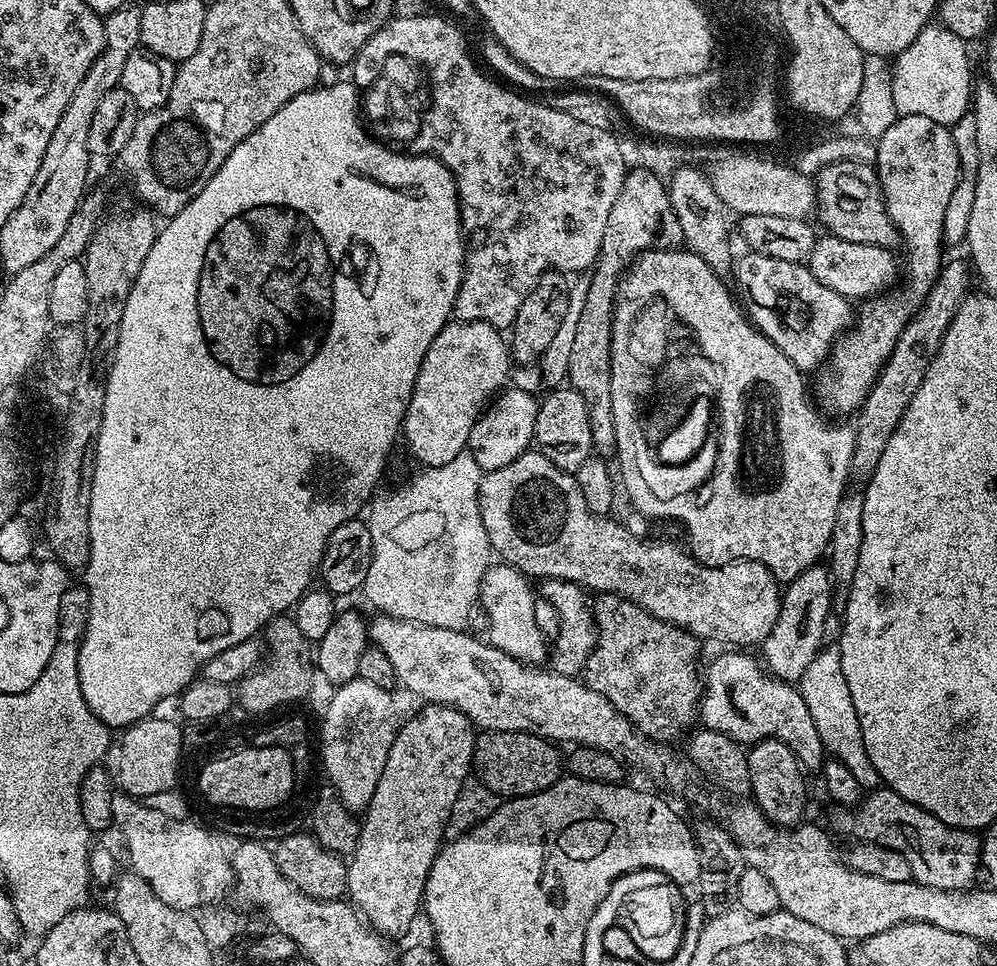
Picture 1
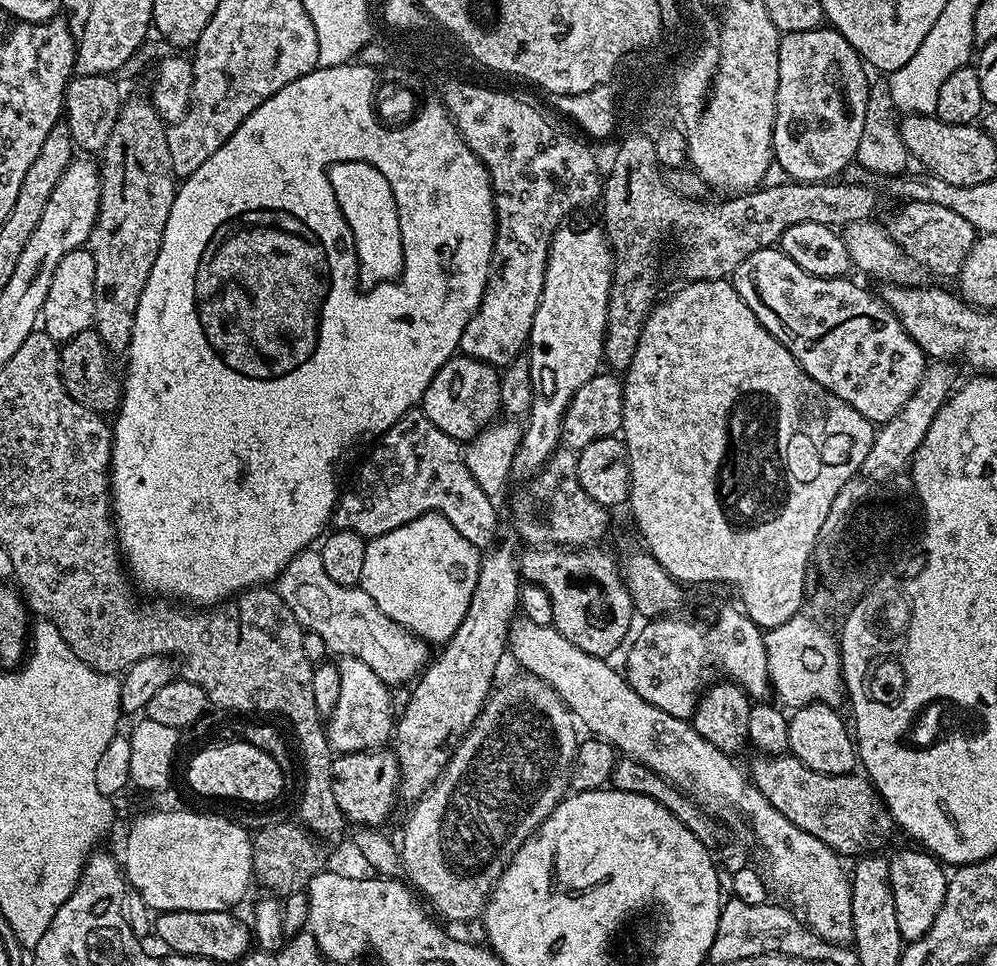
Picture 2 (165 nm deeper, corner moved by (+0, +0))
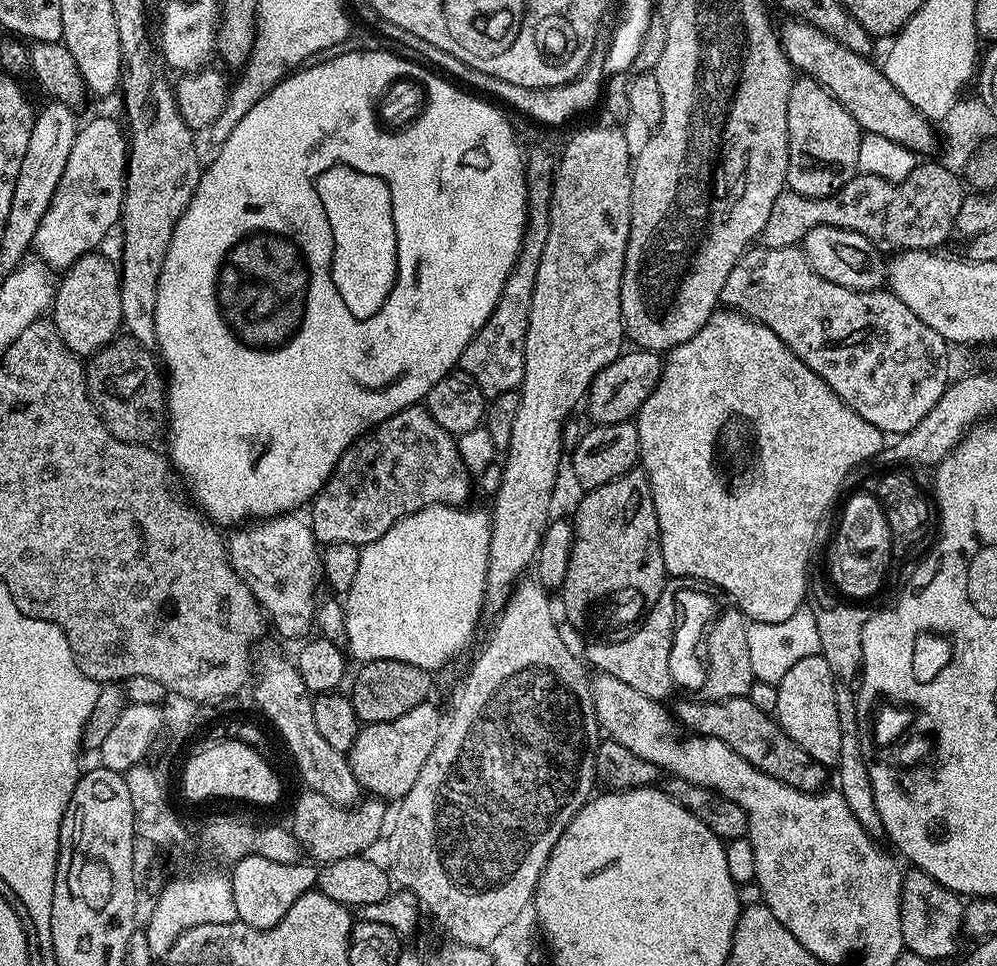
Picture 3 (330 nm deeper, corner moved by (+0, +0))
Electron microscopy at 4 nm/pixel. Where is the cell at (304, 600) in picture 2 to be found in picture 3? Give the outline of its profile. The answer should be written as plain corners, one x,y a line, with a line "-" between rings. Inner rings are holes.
285,514
271,518
261,519
259,522
249,523
247,526
240,526
236,532
226,540
228,550
228,562
232,569
240,575
250,586
254,598
264,609
265,617
276,627
280,636
300,636
304,638
309,635
308,627
313,627
315,618
315,592
321,587
322,573
320,571
321,545
316,542
316,535
312,533
311,523
307,519
299,520
299,515

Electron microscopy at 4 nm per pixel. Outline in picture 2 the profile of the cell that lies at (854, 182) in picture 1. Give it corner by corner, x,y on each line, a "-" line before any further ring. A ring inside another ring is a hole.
910,201
901,203
899,206
901,208
893,214
892,221
887,221
886,224
888,233
894,238
894,242
898,242
902,251
910,258
914,258
914,262
918,262
918,266
924,269
925,273
932,275
933,272
936,276
959,277
962,262
966,262
966,254
970,254
976,241
978,235
976,228
970,222
966,222
961,215
944,206
934,205
932,202

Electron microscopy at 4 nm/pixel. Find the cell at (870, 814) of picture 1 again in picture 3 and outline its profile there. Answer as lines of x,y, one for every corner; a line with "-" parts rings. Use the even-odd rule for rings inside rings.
747,696
729,700
684,700
674,708
674,716
685,733
713,736
718,742
726,742
726,746
742,754
750,766
762,770
762,774
768,774
770,778
778,778
778,782
786,782
786,786
794,786
803,792
819,792
825,787
825,765
814,762
814,758
794,743
769,713
758,710

